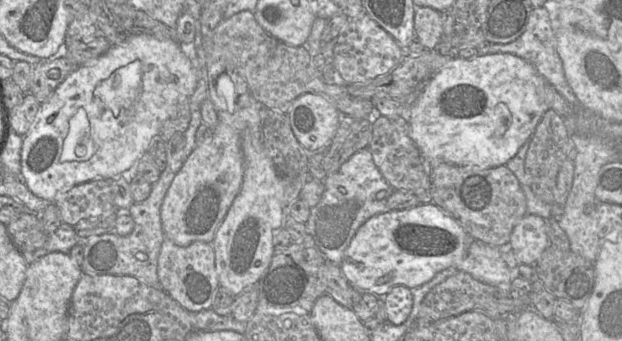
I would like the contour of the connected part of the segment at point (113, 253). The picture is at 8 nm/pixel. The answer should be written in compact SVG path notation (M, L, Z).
M194 44L181 45L181 47L186 55L192 60L193 65L198 72L198 84L195 92L189 99L191 115L189 127L183 134L184 146L179 150L175 150L169 142L165 143L167 152L167 164L165 169L160 173L158 181L152 185L147 199L140 203L133 203L128 209L128 214L134 221L134 228L129 235L120 236L113 232L94 236L85 241L83 246L83 261L80 266L83 274L89 276L132 276L147 286L162 290L157 274L158 256L161 245L166 238L161 223L161 205L174 177L181 169L189 154L196 147L196 132L200 124L203 122L200 107L205 100L209 99L207 71L205 66L200 64L197 53L194 52Z

